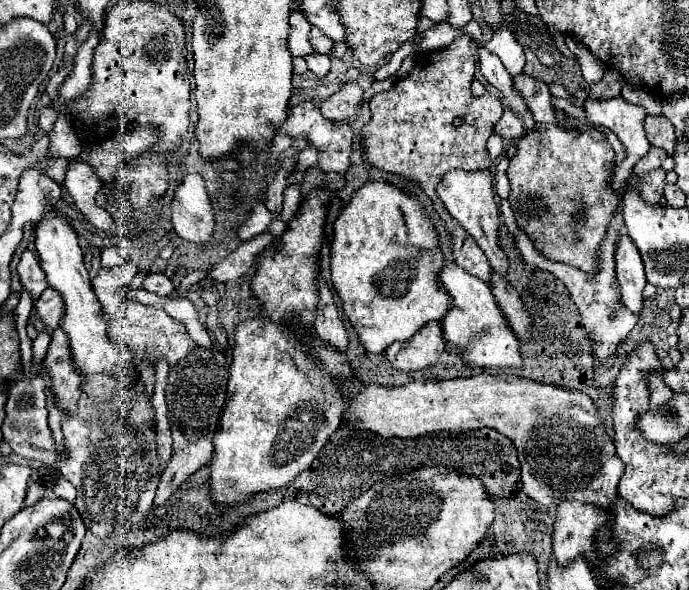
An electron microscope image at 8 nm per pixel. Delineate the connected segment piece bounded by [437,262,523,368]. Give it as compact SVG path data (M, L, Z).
M445 262L437 282L447 290L447 294L453 298L451 308L441 318L441 330L447 342L453 342L465 350L463 360L469 366L521 366L523 358L519 352L519 340L513 334L513 330L507 326L505 316L501 314L499 306L495 304L495 298L489 290L489 286L459 268L453 262Z

